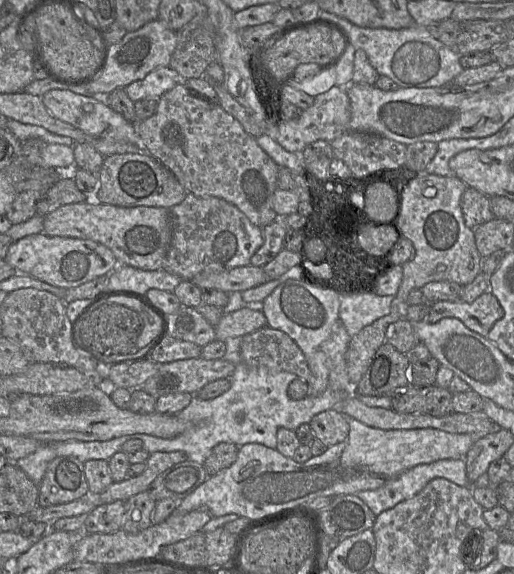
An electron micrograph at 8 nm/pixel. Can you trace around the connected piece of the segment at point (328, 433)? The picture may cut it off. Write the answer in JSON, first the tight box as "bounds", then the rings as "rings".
{"bounds":[308,408,349,447],"rings":[[[338,408],[318,413],[308,424],[315,439],[326,447],[343,442],[349,434],[347,417]]]}

